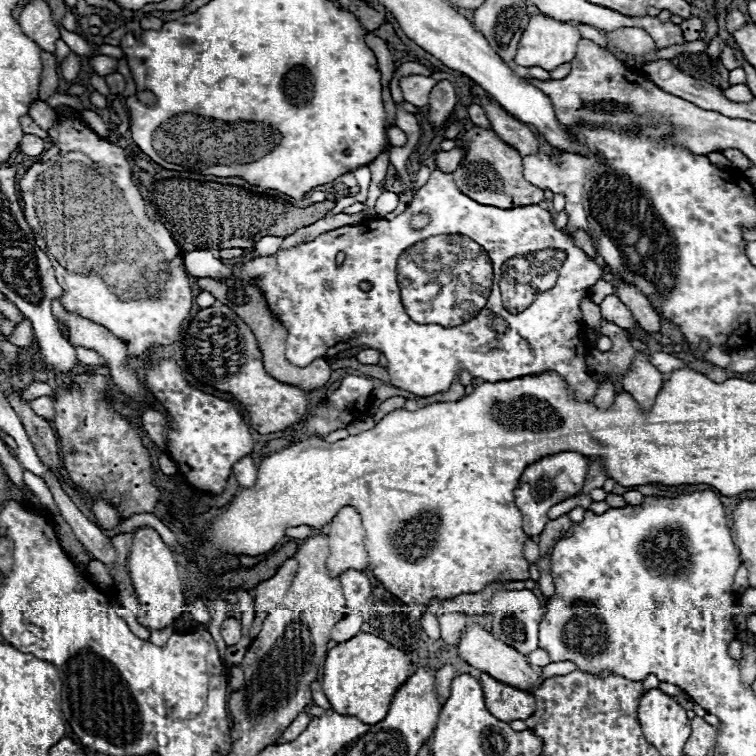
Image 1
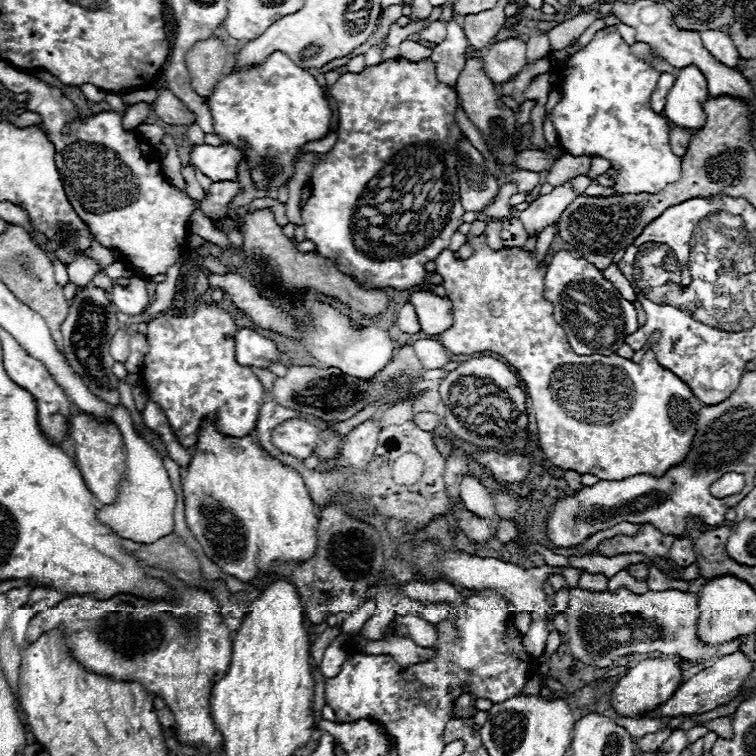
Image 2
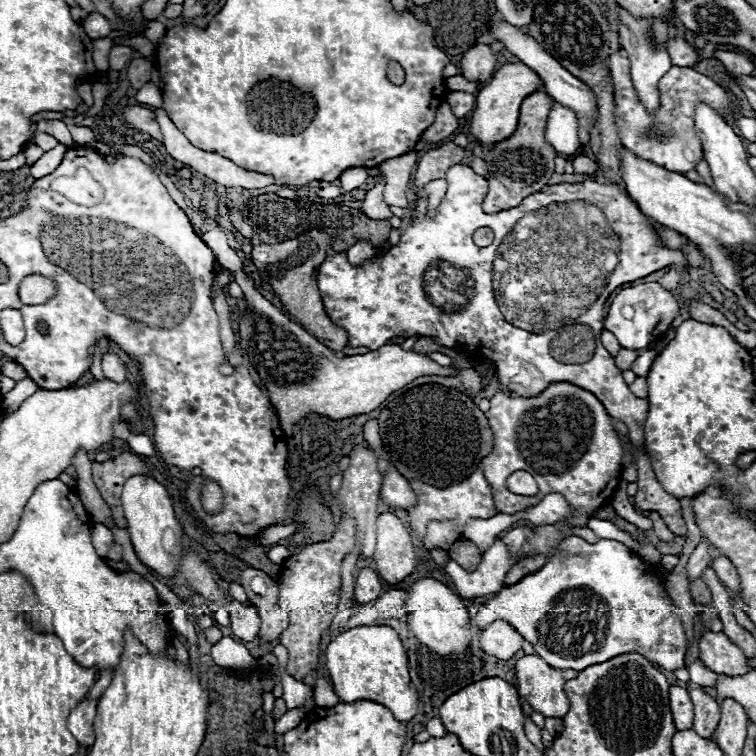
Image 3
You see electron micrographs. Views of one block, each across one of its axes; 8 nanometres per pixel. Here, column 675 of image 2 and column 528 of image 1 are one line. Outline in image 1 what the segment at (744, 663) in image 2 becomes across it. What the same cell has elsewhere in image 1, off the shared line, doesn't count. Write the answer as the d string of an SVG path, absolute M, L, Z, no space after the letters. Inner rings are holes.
M482 674L480 684L484 690L486 708L498 720L502 720L502 722L526 720L534 714L536 702L530 692L522 692L522 690L516 690L502 682L496 682L496 678L492 678L488 674Z

